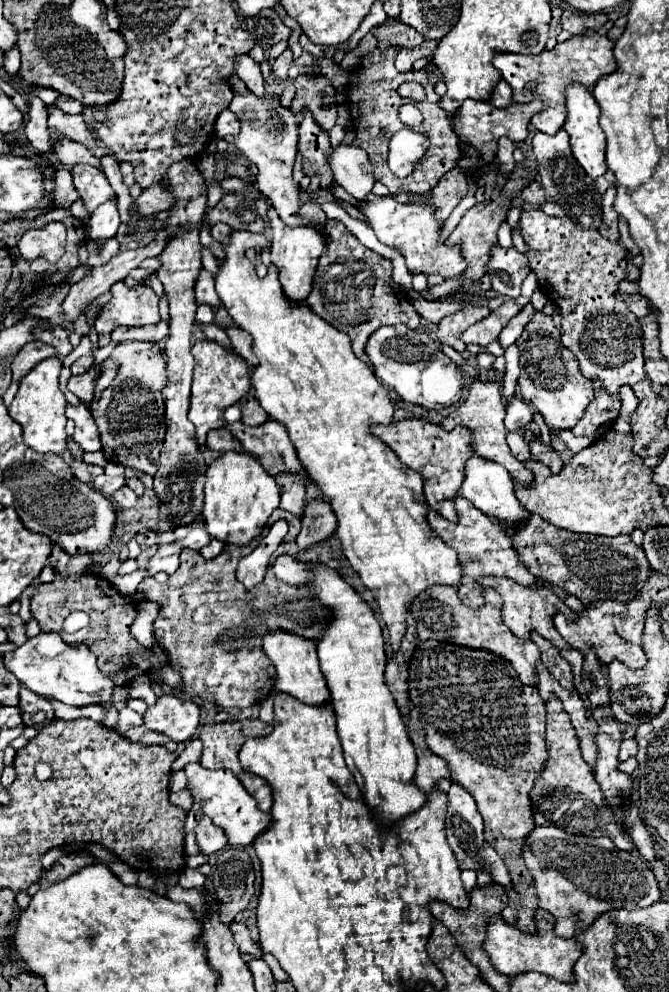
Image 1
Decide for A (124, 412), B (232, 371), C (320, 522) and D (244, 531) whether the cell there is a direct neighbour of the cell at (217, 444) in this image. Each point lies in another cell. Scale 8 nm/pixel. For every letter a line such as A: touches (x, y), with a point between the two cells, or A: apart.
A: apart
B: touches (210, 430)
C: apart
D: touches (233, 450)

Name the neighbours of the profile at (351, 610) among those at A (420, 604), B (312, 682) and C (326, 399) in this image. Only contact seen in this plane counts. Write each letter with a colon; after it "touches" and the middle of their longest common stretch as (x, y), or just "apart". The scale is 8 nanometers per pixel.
A: apart
B: touches (322, 672)
C: touches (381, 624)

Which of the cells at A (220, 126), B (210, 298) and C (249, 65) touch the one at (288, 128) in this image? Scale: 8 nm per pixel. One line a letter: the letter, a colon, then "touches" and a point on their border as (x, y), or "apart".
A: touches (237, 120)
B: apart
C: touches (255, 94)

